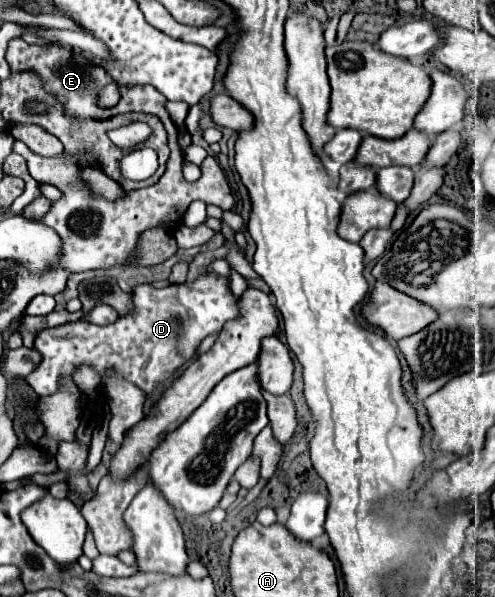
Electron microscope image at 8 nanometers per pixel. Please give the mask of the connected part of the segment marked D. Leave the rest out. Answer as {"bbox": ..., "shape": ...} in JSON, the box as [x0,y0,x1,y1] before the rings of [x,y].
{"bbox":[26,272,238,396],"shape":[[[210,272],[200,274],[194,282],[170,284],[164,288],[142,284],[134,288],[132,298],[134,310],[130,316],[120,316],[114,324],[96,326],[76,320],[36,332],[34,348],[44,360],[30,376],[26,376],[34,392],[50,396],[58,390],[58,376],[72,376],[74,368],[80,364],[92,364],[100,376],[106,370],[116,368],[118,376],[150,394],[158,382],[164,382],[174,370],[194,358],[198,344],[206,336],[218,334],[228,320],[238,318],[238,298],[230,290],[230,280]]]}

